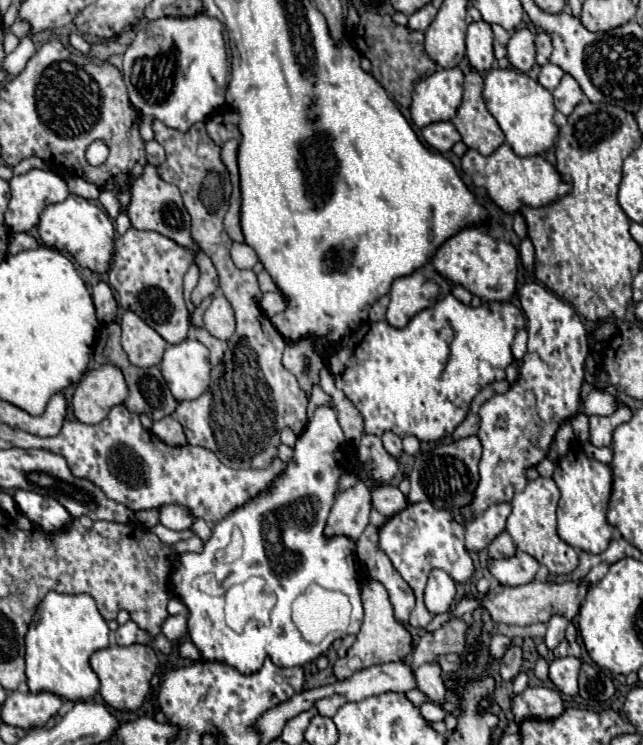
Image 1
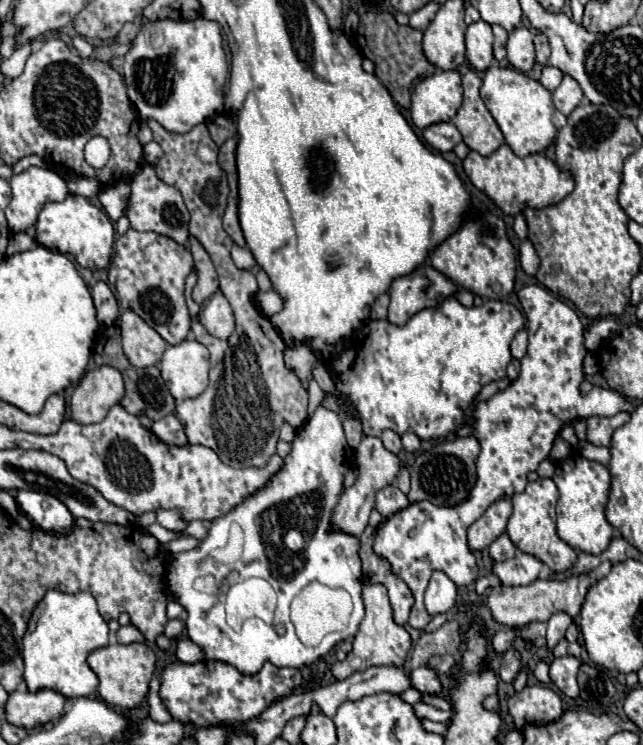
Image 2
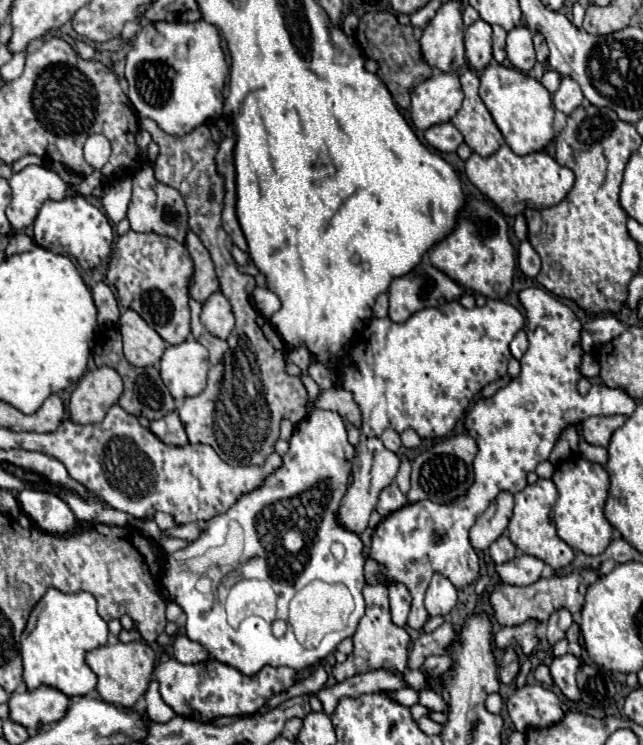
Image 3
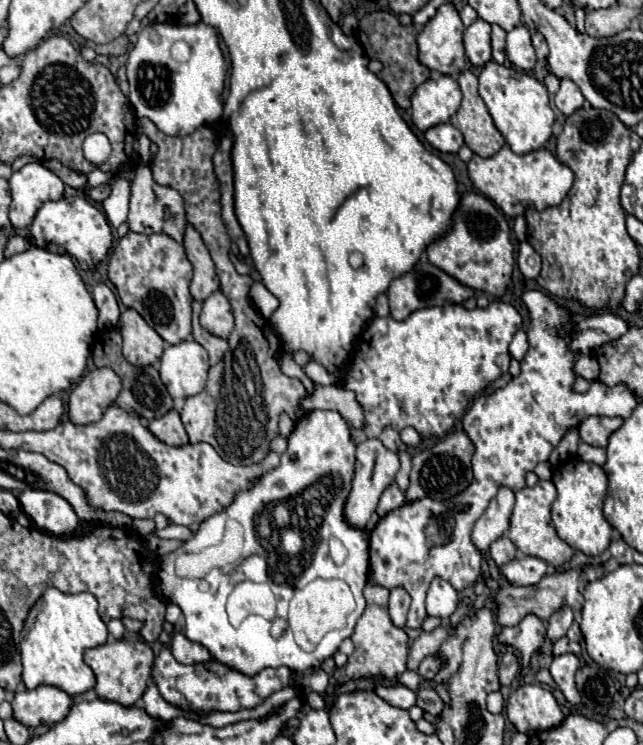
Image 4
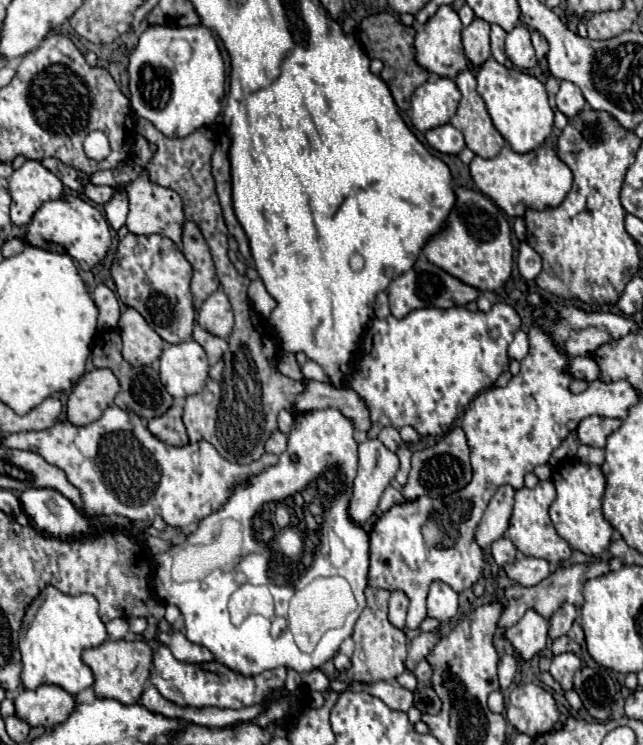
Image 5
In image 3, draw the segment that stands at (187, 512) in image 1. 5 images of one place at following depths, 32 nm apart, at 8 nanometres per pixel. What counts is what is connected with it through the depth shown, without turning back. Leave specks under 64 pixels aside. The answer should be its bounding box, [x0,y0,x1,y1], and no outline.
[154,512,178,530]

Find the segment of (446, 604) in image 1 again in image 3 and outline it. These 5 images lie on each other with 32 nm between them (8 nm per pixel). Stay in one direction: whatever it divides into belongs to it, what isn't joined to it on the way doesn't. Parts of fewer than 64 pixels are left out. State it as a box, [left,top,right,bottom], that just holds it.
[426,574,456,616]

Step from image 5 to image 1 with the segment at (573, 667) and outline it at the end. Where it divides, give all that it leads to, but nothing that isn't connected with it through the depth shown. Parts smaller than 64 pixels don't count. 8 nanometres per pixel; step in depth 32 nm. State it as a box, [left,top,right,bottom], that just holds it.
[548,658,580,696]

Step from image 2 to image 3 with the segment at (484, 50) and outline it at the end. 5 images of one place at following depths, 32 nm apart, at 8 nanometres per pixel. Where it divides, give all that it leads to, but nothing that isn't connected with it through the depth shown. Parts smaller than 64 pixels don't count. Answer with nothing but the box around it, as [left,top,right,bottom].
[466,20,492,70]

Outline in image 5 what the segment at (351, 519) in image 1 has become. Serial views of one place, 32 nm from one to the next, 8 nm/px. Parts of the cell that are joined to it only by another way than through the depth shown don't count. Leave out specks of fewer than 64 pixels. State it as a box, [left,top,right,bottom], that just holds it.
[348,440,398,526]

